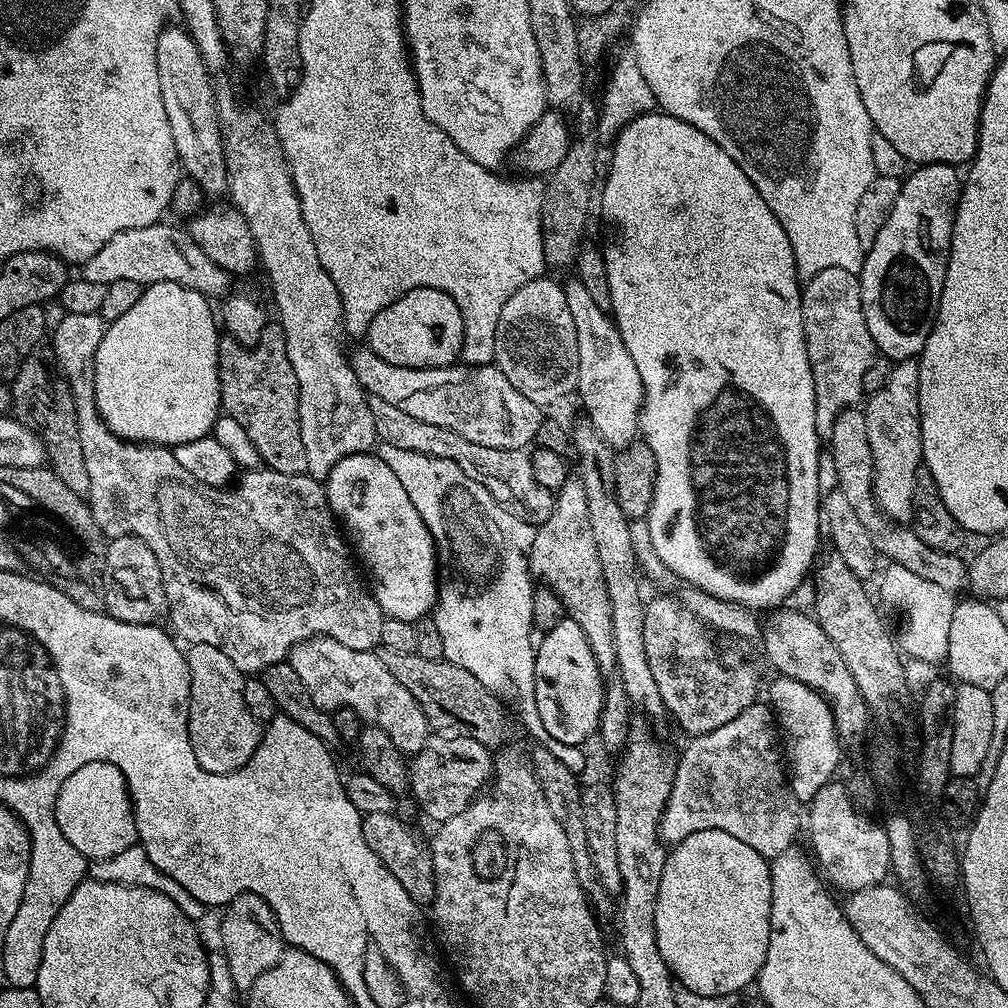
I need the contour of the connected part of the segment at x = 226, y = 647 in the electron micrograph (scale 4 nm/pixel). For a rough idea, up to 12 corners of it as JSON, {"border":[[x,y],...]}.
{"border":[[106,321],[50,336],[94,522],[142,538],[166,616],[242,674],[329,636],[373,651],[376,597],[325,485],[227,490],[98,414]]}

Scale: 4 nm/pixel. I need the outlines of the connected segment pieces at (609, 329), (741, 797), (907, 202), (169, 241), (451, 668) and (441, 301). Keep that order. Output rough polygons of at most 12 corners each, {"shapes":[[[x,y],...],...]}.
{"shapes":[[[562,284],[578,334],[576,392],[613,450],[640,431],[644,387],[615,319]],[[767,703],[687,742],[660,819],[674,846],[726,830],[771,858],[797,843]],[[921,164],[858,273],[877,353],[919,357],[962,176]],[[183,227],[114,234],[83,279],[178,282],[227,297],[230,274]],[[379,647],[435,733],[504,744],[501,699],[470,671]],[[442,290],[402,294],[366,344],[394,366],[461,359],[462,314]]]}

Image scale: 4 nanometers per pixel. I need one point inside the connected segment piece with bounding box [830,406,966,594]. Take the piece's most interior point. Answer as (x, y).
(851, 459)

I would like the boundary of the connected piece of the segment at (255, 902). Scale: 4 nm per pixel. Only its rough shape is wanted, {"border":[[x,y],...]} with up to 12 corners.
{"border":[[243,892],[223,908],[219,947],[247,990],[286,945],[274,910]]}

